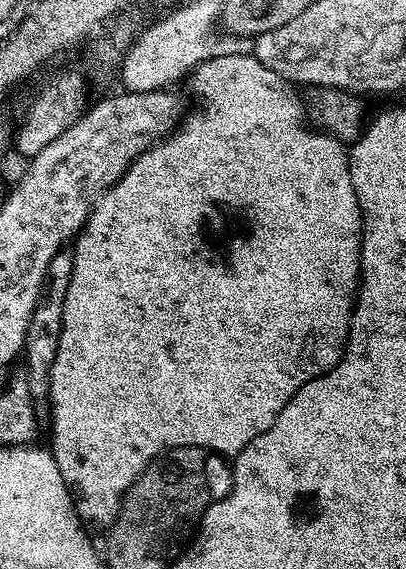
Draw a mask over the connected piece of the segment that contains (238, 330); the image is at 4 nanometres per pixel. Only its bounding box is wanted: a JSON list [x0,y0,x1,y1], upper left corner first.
[47,53,363,531]

